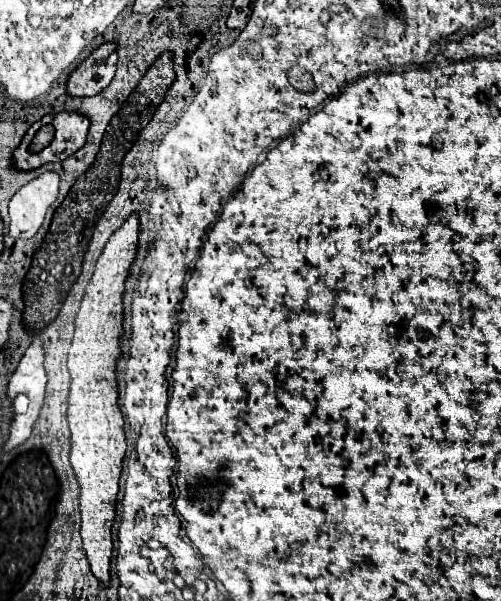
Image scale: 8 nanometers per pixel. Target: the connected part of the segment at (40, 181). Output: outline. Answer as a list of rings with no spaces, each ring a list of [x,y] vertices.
[[[43,173],[13,195],[9,203],[9,235],[13,239],[29,239],[39,231],[47,209],[57,199],[57,189],[57,173]]]

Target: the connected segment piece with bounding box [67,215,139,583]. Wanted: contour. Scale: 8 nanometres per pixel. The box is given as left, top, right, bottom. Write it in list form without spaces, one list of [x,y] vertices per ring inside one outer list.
[[[131,215],[121,229],[117,229],[107,241],[101,257],[97,259],[95,273],[83,293],[81,309],[75,317],[75,335],[69,349],[69,429],[71,429],[71,453],[69,461],[73,465],[79,483],[79,507],[81,507],[81,537],[83,549],[91,563],[93,575],[107,583],[109,581],[109,561],[111,561],[111,525],[115,519],[115,499],[119,491],[121,463],[125,457],[125,433],[123,415],[117,405],[117,381],[115,365],[119,359],[119,335],[121,335],[121,311],[123,311],[123,283],[127,279],[129,267],[137,255],[139,237],[139,217]]]

